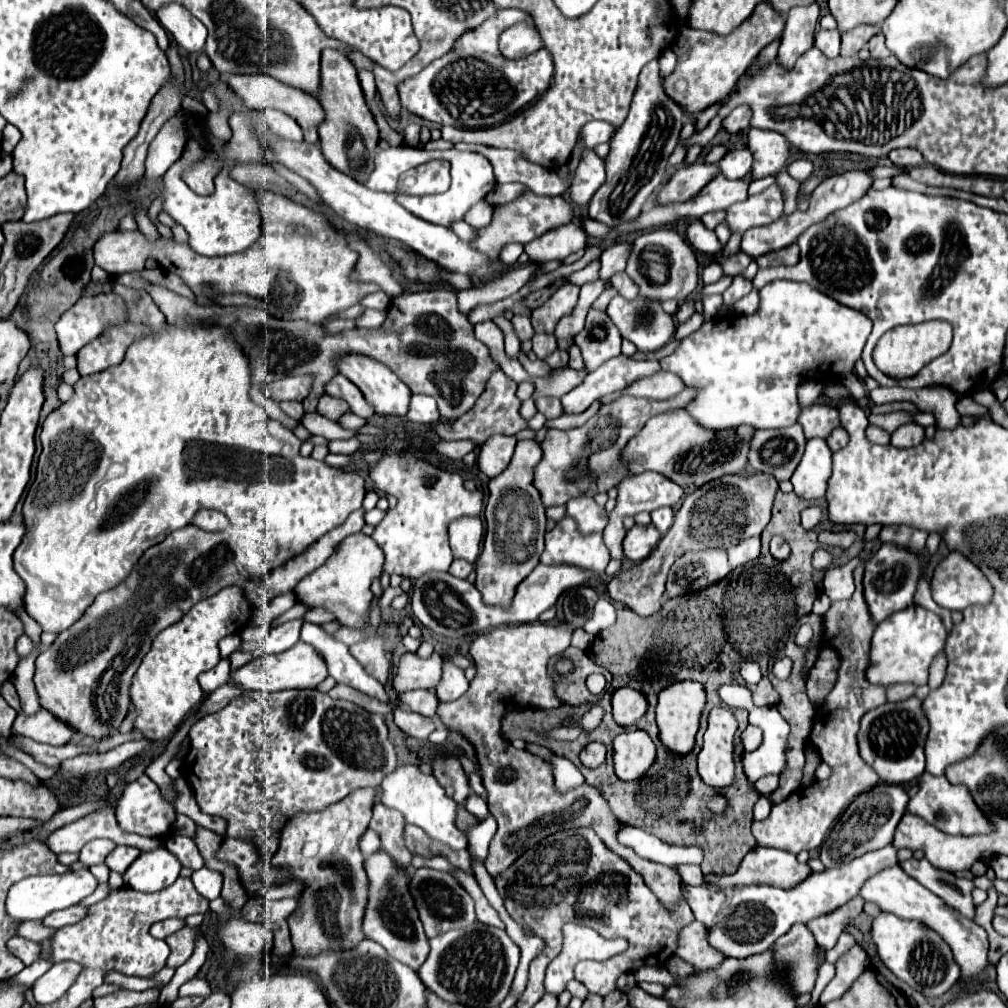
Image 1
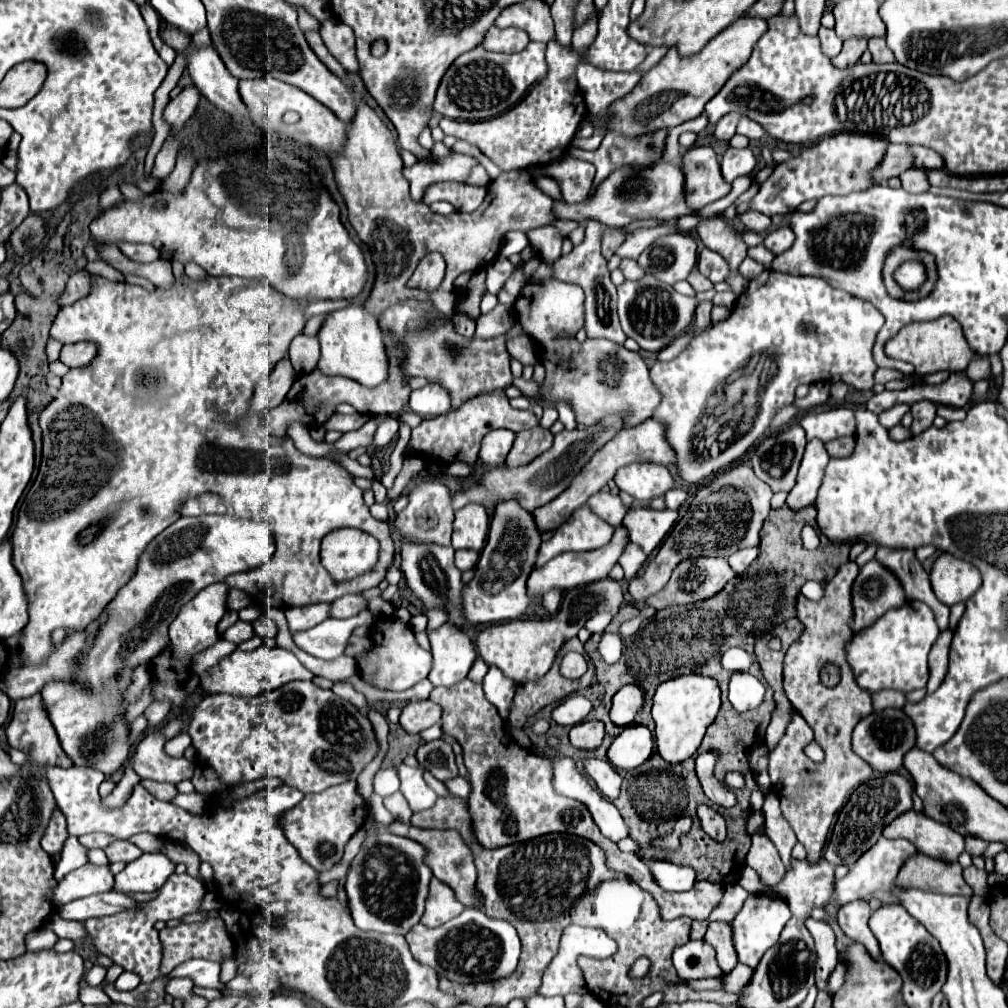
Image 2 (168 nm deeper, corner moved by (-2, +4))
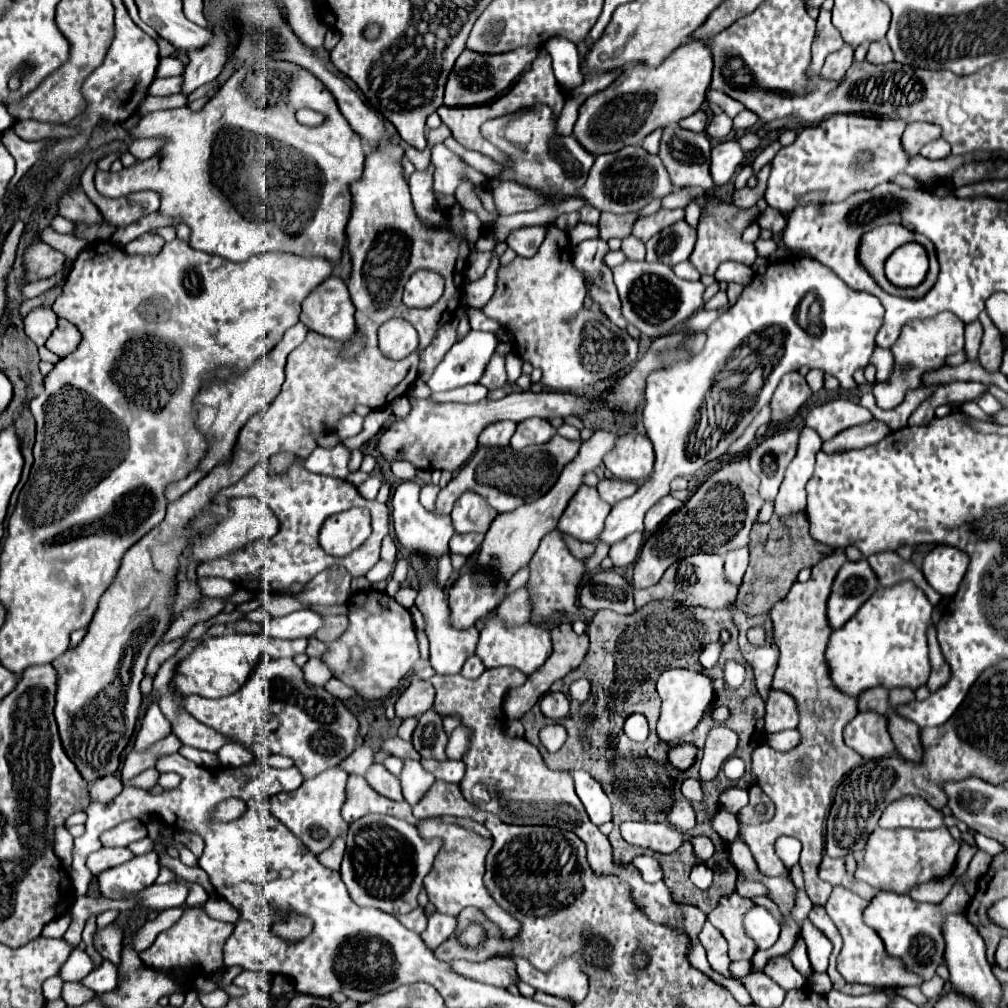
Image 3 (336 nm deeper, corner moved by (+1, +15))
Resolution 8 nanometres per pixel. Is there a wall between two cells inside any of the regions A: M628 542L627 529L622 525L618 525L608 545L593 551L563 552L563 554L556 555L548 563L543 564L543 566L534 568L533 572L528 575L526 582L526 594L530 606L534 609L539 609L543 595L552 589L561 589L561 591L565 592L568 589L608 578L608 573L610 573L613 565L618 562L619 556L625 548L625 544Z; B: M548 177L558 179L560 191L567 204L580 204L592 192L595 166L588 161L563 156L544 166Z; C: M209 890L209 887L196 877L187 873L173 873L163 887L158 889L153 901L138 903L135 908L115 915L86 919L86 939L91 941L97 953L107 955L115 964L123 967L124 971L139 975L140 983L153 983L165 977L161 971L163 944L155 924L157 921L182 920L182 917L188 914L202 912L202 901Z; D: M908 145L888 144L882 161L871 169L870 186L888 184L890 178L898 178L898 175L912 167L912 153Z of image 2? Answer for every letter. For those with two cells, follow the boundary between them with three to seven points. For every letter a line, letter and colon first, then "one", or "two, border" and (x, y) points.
A: one
B: one
C: one
D: one

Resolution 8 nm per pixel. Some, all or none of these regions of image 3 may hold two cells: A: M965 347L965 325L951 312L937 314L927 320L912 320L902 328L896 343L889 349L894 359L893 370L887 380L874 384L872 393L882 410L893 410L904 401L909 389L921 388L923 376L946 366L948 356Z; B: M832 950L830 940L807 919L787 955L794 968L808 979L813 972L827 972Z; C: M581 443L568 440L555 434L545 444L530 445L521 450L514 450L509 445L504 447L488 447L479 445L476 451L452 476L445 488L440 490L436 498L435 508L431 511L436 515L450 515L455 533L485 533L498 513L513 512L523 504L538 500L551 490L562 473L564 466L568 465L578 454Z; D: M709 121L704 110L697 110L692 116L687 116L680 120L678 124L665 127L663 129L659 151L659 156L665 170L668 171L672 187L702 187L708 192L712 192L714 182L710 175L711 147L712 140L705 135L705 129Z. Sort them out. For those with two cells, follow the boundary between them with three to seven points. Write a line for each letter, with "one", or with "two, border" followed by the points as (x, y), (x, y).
A: one
B: two, border (800, 934), (805, 943), (806, 955), (813, 971)
C: two, border (498, 512), (479, 493), (466, 490), (455, 500), (450, 514)
D: two, border (677, 124), (685, 129), (704, 133)

